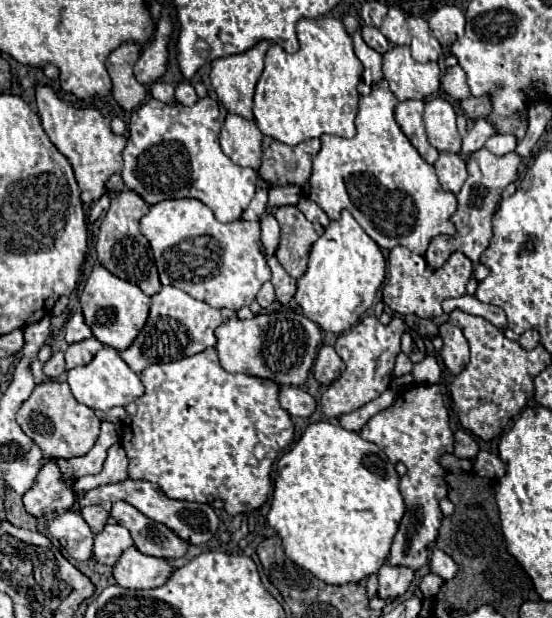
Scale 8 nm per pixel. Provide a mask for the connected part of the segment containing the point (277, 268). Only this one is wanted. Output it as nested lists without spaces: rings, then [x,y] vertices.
[[[261,245],[259,249],[261,249],[261,253],[265,255],[267,265],[271,267],[271,283],[273,283],[273,287],[275,287],[275,297],[277,297],[277,301],[279,301],[281,305],[287,305],[287,303],[293,299],[293,295],[295,295],[297,281],[285,273],[285,269],[279,265],[279,261],[277,261],[275,255],[267,255],[263,245]]]

